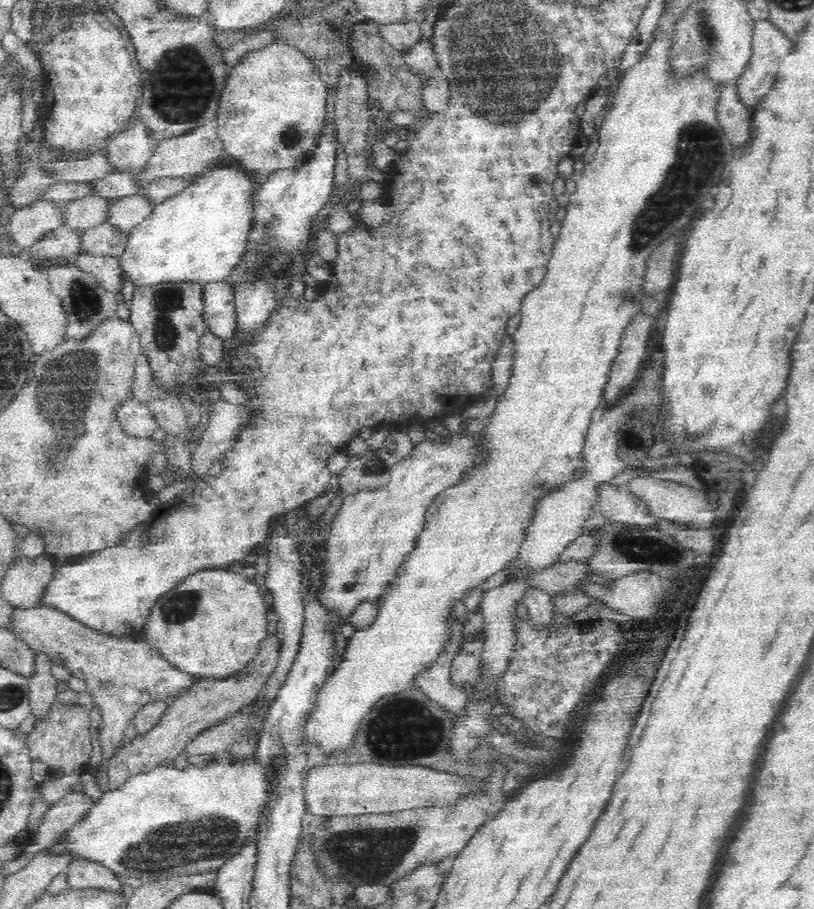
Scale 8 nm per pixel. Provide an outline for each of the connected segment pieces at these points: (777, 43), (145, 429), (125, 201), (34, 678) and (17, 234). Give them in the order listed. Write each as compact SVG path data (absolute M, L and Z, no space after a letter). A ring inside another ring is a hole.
M769 20L754 21L751 45L752 50L750 50L750 53L752 53L752 56L750 56L750 60L746 64L747 68L735 85L740 101L746 106L756 106L770 92L784 56L792 50L792 42L786 40L786 36Z
M133 396L116 406L115 417L122 431L128 436L135 436L136 439L146 441L148 436L160 431L146 405Z
M142 193L112 199L108 202L105 223L116 227L120 233L128 236L134 227L149 218L153 207Z
M32 650L34 664L32 672L28 676L29 702L31 714L36 718L46 718L50 704L55 702L57 694L57 679L54 679L50 671L53 662L49 656L41 650Z
M38 200L16 209L4 223L3 244L8 251L22 254L34 242L63 224L62 209L52 201Z

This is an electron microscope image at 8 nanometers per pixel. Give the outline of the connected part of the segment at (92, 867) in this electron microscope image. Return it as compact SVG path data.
M74 858L66 872L69 888L99 888L118 891L125 886L118 881L117 874L101 862L89 858Z

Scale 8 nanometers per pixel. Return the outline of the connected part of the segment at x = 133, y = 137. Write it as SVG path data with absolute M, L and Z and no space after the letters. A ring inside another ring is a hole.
M142 121L116 132L101 148L108 157L110 172L137 175L146 168L154 144Z

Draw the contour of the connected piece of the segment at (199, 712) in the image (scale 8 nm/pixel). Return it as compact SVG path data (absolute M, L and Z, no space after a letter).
M267 635L260 643L258 654L242 670L225 679L196 678L171 706L167 706L166 712L160 717L160 722L150 732L137 734L131 743L122 747L106 764L108 790L116 790L128 780L128 777L135 774L152 772L160 767L174 767L172 760L203 730L223 723L229 716L252 704L259 694L258 690L264 686L264 682L278 666L278 648L280 648L278 637Z

